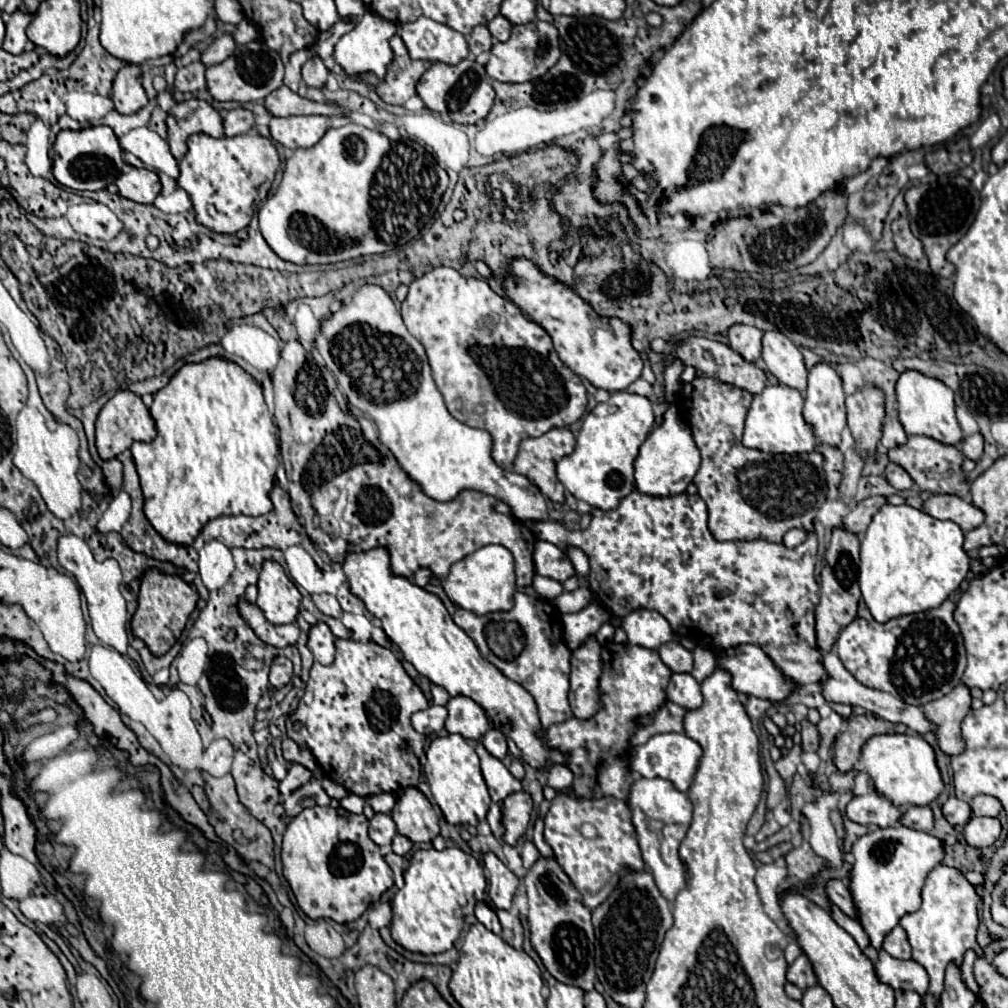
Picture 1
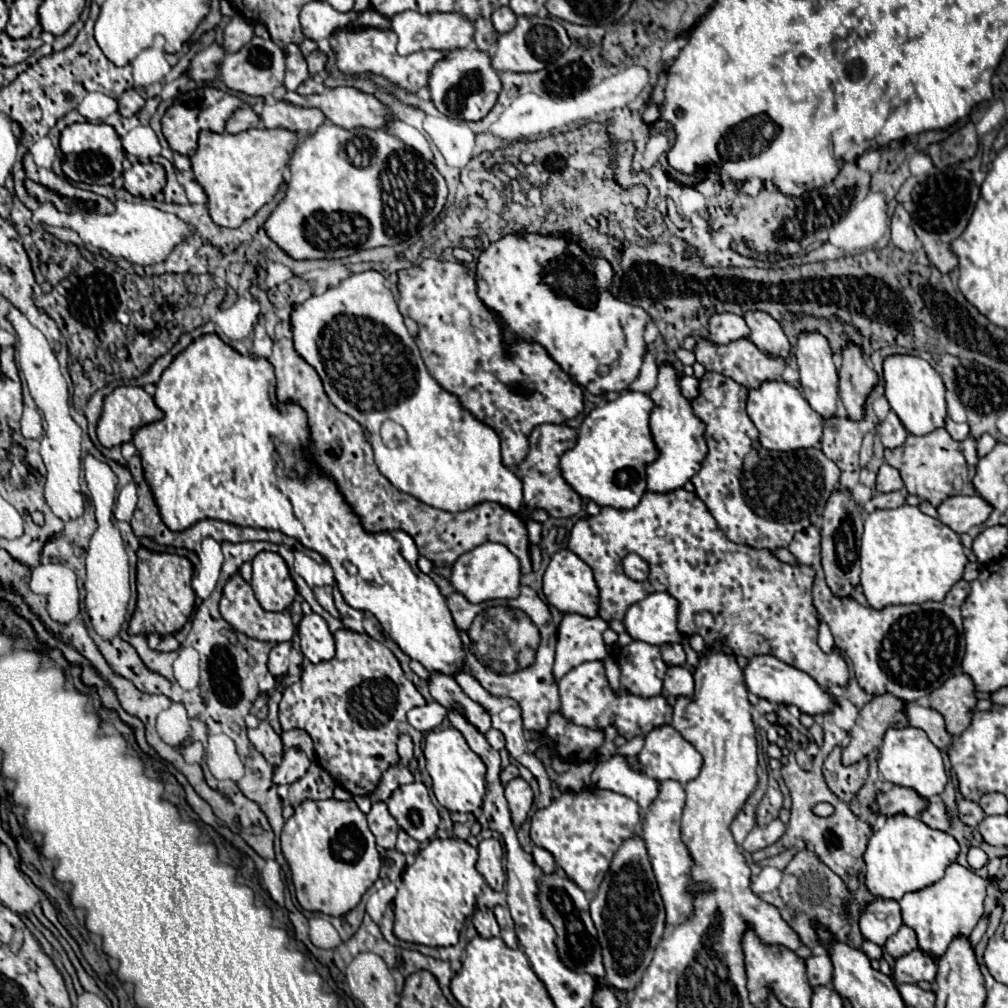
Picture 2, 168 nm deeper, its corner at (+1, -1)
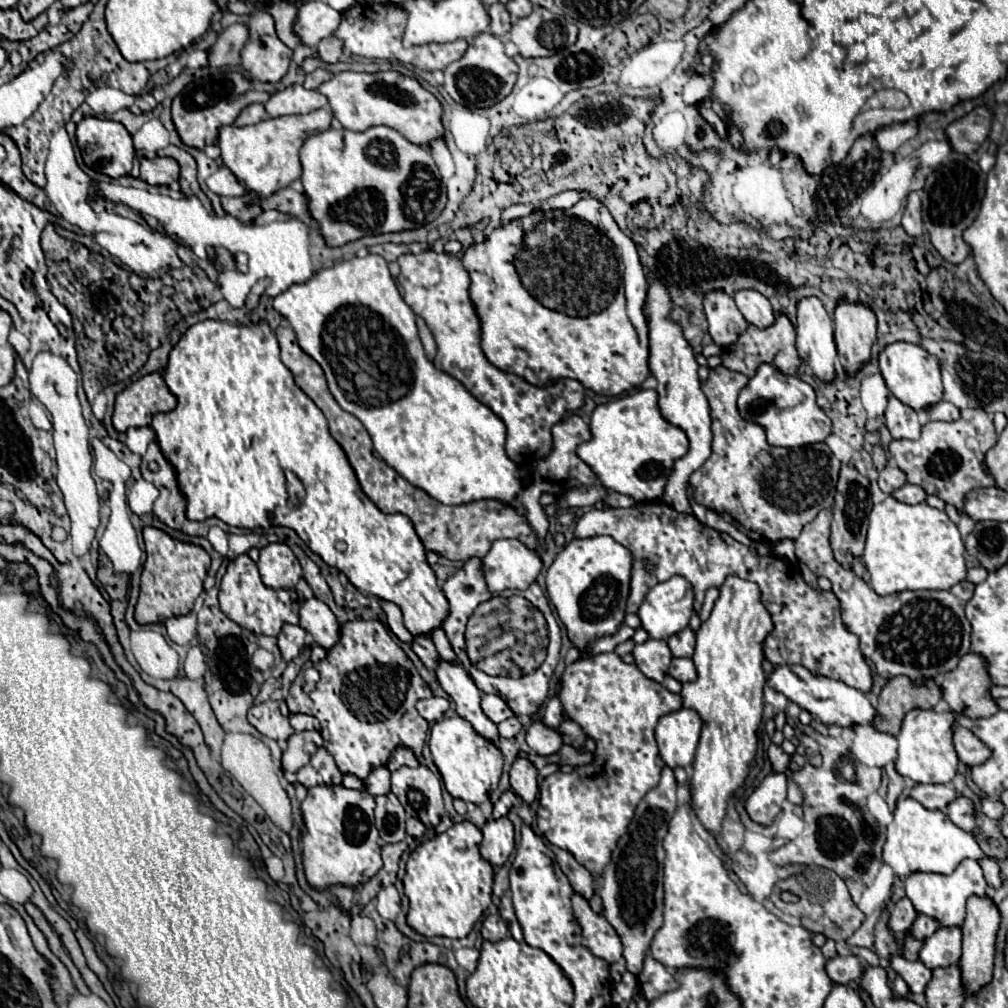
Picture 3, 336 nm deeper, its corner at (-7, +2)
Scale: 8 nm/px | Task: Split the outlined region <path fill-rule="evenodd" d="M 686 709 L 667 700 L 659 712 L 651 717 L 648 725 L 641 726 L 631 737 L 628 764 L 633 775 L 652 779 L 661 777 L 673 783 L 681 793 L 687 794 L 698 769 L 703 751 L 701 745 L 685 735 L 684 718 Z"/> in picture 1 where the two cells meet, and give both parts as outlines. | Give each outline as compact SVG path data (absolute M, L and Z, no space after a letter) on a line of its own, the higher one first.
M667 700L659 712L651 717L648 725L641 726L635 735L631 737L631 745L643 745L656 733L674 732L685 733L684 718L686 709Z
M674 732L656 733L643 745L631 747L628 764L633 775L647 779L652 779L653 777L667 779L681 793L687 794L698 769L702 753L701 745L685 734Z

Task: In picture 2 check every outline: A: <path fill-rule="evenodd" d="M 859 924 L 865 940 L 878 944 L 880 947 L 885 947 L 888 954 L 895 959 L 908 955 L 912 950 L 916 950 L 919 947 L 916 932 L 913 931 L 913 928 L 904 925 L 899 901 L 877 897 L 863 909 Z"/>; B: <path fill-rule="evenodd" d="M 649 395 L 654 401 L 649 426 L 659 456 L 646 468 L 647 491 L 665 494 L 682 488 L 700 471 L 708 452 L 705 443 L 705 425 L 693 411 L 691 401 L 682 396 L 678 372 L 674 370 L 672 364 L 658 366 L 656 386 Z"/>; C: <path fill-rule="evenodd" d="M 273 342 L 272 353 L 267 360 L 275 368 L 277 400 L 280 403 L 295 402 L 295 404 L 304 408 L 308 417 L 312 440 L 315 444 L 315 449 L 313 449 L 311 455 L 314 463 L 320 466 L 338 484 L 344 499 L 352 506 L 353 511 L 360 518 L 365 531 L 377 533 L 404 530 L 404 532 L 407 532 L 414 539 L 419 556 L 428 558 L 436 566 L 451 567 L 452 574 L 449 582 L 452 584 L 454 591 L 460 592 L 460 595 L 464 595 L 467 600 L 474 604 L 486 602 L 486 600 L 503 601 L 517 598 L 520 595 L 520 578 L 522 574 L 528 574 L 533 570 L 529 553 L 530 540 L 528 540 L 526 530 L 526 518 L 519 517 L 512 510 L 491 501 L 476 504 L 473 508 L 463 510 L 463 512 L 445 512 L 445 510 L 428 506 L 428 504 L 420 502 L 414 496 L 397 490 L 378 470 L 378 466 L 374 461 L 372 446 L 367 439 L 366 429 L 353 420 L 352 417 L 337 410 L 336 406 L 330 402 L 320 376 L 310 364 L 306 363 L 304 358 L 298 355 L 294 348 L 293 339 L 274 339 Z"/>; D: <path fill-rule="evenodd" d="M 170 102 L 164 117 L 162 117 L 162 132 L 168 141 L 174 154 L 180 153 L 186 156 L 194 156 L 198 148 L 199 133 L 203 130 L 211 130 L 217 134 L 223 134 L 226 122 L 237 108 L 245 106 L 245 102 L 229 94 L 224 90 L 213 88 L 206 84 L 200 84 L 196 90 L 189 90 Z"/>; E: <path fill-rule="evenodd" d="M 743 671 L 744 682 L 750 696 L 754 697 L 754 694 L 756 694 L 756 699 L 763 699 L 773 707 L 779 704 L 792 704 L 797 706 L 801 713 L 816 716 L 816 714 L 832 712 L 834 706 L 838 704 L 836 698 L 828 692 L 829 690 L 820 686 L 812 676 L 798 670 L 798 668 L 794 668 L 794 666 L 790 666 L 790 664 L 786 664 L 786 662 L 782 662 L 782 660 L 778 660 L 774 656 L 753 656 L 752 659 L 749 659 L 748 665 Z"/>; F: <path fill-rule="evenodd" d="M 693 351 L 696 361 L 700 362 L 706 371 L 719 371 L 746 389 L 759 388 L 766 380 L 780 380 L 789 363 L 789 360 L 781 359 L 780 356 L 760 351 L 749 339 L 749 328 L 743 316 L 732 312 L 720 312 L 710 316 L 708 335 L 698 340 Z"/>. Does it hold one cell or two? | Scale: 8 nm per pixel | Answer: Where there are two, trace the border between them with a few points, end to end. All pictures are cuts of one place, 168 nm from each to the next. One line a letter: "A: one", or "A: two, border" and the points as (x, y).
A: two, border (903, 925), (883, 943), (884, 946)
B: one
C: two, border (451, 566), (476, 545), (495, 541), (502, 543), (519, 560), (523, 573)
D: one
E: one
F: two, border (705, 338), (716, 344), (727, 343), (740, 337), (748, 338)

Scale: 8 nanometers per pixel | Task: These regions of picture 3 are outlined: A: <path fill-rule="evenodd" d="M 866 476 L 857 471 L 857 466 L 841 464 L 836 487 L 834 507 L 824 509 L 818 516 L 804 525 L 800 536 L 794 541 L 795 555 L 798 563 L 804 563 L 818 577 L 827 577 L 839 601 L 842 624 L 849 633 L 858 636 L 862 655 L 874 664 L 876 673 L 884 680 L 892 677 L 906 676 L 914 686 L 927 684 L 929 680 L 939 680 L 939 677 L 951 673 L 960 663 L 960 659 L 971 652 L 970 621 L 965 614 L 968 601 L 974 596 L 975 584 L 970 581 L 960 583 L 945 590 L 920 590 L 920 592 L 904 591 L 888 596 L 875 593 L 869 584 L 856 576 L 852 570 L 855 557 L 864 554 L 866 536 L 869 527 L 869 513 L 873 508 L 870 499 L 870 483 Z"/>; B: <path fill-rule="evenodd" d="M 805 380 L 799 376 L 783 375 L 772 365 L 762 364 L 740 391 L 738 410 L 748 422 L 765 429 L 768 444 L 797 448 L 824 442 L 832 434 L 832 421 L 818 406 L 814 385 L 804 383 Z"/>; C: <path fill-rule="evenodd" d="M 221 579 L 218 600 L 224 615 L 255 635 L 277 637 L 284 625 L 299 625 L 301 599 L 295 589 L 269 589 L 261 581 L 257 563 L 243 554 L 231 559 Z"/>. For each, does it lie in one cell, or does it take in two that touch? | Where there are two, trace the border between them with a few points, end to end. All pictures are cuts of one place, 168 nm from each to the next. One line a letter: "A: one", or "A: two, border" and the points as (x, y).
A: two, border (831, 510), (832, 517), (828, 542), (832, 555), (841, 566), (851, 570)
B: one
C: one

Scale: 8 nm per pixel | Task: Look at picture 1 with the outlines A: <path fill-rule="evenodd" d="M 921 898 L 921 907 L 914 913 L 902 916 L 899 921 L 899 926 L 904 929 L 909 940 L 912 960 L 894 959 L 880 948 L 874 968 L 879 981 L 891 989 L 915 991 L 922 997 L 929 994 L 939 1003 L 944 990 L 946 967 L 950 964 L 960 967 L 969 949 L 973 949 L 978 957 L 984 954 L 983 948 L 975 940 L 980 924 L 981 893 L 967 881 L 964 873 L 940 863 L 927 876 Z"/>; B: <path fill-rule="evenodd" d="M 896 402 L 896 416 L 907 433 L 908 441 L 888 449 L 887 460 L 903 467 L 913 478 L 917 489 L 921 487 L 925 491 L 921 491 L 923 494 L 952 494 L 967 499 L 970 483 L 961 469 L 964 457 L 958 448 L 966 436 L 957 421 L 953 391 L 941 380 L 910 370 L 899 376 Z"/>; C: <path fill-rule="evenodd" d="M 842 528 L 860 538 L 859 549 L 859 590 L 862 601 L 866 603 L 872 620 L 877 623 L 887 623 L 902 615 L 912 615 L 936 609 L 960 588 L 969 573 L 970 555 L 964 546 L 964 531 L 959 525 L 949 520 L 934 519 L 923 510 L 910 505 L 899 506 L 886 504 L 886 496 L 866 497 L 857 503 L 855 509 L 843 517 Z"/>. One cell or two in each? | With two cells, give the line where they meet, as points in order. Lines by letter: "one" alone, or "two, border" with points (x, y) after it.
A: two, border (911, 960), (914, 960), (926, 972), (928, 977), (927, 993)
B: two, border (908, 436), (912, 434), (928, 436), (941, 443), (957, 446)
C: two, border (885, 504), (872, 515), (868, 527), (859, 537)

